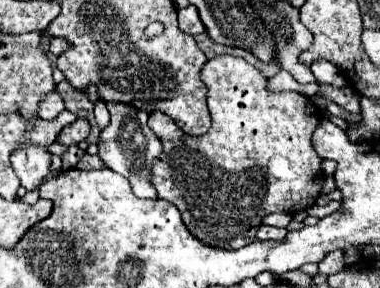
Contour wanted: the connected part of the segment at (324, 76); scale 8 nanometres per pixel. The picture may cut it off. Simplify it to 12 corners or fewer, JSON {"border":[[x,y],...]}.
{"border":[[321,59],[311,65],[317,83],[343,87],[342,71]]}

